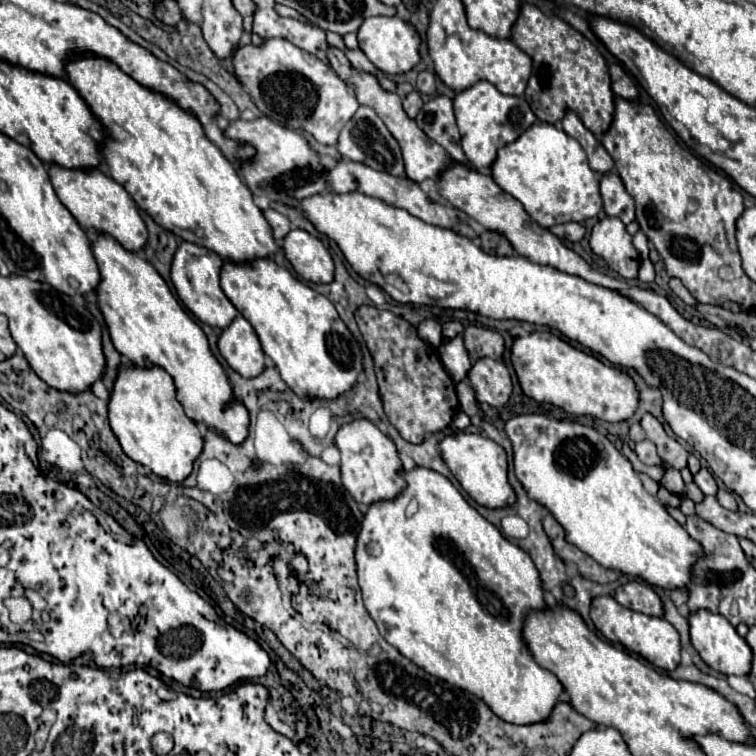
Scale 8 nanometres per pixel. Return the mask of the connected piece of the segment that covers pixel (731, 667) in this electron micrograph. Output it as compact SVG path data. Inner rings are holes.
M695 610L689 612L689 632L691 632L691 644L699 652L705 664L709 664L713 670L723 674L735 674L745 676L751 668L751 648L747 646L745 638L737 634L737 630L727 622L727 618L721 618L721 614L713 614L711 610Z

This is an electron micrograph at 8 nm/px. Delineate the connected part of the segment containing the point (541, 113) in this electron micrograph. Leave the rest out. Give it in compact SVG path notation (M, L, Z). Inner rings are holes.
M523 2L511 30L511 40L533 60L525 98L541 122L557 124L569 108L593 134L603 134L609 128L615 110L611 78L603 56L583 34L561 18L547 16L537 6Z

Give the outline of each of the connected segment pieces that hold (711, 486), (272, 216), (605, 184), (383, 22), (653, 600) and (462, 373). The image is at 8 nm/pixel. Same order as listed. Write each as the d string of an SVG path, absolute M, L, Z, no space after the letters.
M702 467L697 474L695 474L695 484L701 488L703 494L717 494L717 484L715 478L711 476L711 472L706 467Z
M273 208L263 210L263 216L265 216L265 220L269 222L269 226L271 226L271 230L273 230L273 238L275 238L275 242L277 242L277 246L281 246L281 244L283 244L283 236L291 230L289 220L287 220L283 214L279 214L277 210L273 210Z
M607 172L601 178L601 196L603 196L603 206L607 216L617 216L625 224L633 222L635 218L635 206L633 198L627 194L621 178L615 172Z
M373 16L365 18L361 28L357 30L359 48L365 56L383 72L387 74L401 74L409 72L419 62L419 36L411 24L403 22L397 16Z
M637 580L627 582L615 590L613 598L629 610L643 612L647 616L663 616L663 606L659 596L645 582L637 582Z
M457 336L449 344L443 344L439 348L439 354L441 354L441 362L443 362L445 370L449 372L449 376L453 378L453 382L461 382L471 368L471 360L463 346L463 338Z

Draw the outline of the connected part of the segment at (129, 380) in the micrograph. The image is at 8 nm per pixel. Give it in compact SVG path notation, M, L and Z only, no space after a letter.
M121 364L121 370L115 378L111 398L109 398L109 422L111 422L111 430L117 436L123 452L137 464L147 466L153 474L157 474L159 478L169 480L169 482L183 482L191 474L193 460L203 450L201 432L197 430L195 422L191 418L187 418L187 414L183 412L183 406L175 398L173 378L159 366L141 368L135 364L133 366Z

